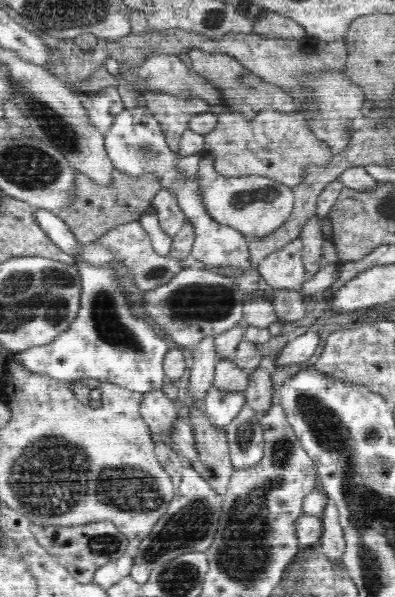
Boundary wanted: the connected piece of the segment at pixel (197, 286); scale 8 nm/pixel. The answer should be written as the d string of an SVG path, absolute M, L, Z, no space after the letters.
M195 266L183 268L167 284L155 290L142 291L143 308L149 316L175 344L185 347L195 347L206 336L217 336L244 321L243 305L247 299L233 277Z

